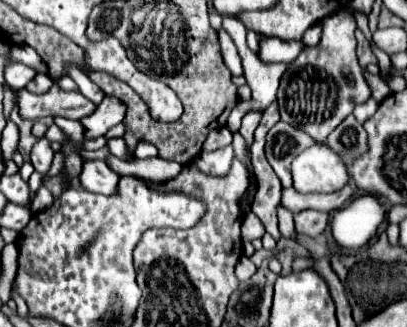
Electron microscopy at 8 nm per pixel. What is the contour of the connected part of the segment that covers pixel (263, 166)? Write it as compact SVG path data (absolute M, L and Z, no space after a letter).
M273 103L265 109L263 119L259 127L255 129L255 141L251 145L251 161L253 161L253 171L257 179L257 193L255 193L251 211L263 221L267 233L271 233L275 239L281 237L277 229L277 213L275 213L275 207L281 201L281 183L275 171L271 169L271 165L267 163L263 147L265 147L265 135L277 121L279 121L279 109L277 109L277 103Z

